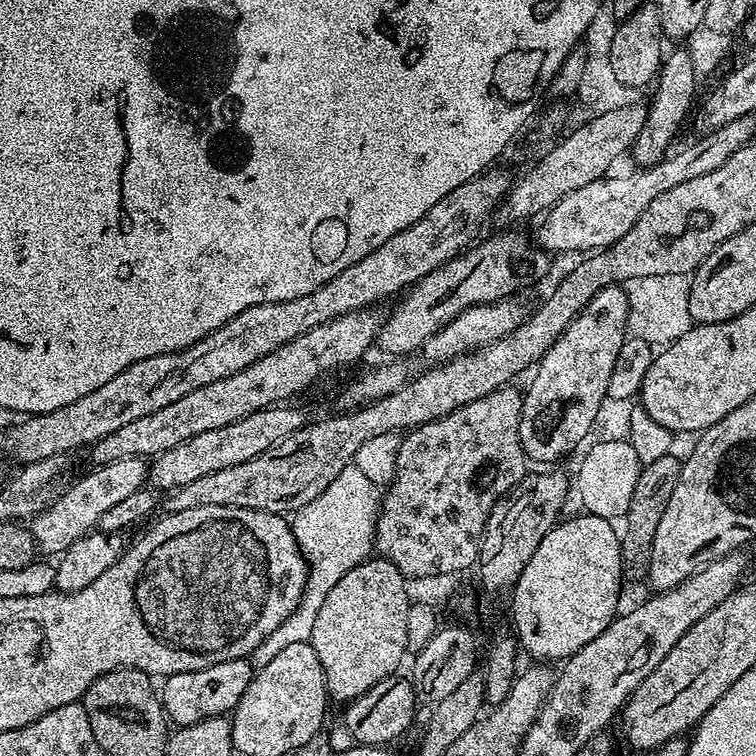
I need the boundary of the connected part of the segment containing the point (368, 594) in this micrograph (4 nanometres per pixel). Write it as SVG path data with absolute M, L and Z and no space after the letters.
M369 558L360 564L354 566L348 573L342 575L342 578L335 583L334 588L326 594L325 602L318 611L318 618L315 619L314 630L310 643L314 646L314 654L318 654L318 662L322 662L322 670L326 678L326 686L328 687L328 695L333 701L344 700L343 702L351 702L357 700L362 694L366 694L378 682L387 680L397 675L396 667L404 660L404 652L409 651L406 642L406 614L410 607L410 601L406 596L406 586L404 575L400 572L398 566L394 566L391 562L383 558Z

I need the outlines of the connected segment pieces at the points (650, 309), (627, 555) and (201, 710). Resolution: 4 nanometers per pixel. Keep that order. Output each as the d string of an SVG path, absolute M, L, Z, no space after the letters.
M690 274L630 278L622 287L627 296L625 333L629 339L644 341L653 349L663 350L694 326L689 308L689 290L692 288Z
M669 454L643 465L640 469L640 477L634 486L632 505L629 506L626 515L628 533L625 531L620 541L624 571L629 581L631 579L643 581L648 575L654 533L658 530L658 521L661 520L662 514L666 514L666 505L670 503L670 498L674 494L674 486L678 486L681 463L679 455L676 457L676 454Z
M247 659L218 662L218 666L206 666L206 670L194 670L167 677L162 684L164 715L173 725L185 728L194 726L206 718L228 716L238 706L246 686L250 686L254 671Z

